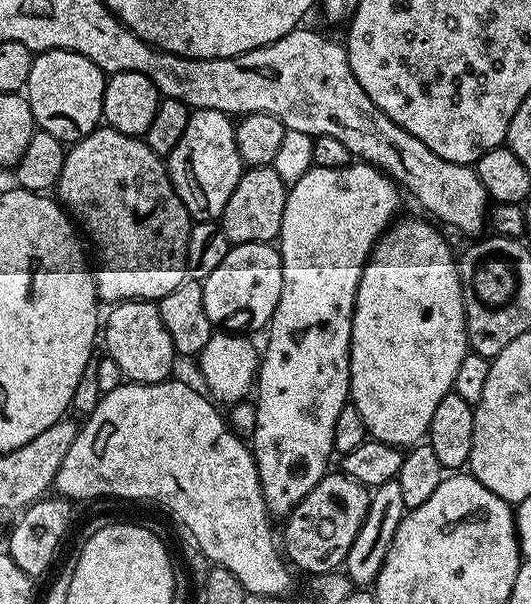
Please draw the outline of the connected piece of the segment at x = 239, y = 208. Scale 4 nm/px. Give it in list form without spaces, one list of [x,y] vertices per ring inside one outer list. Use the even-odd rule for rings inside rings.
[[[255,165],[242,172],[239,183],[235,183],[235,191],[231,191],[231,199],[227,199],[227,207],[223,207],[219,224],[227,239],[233,245],[243,243],[270,243],[278,240],[283,223],[283,207],[287,183],[273,170],[272,165]]]

